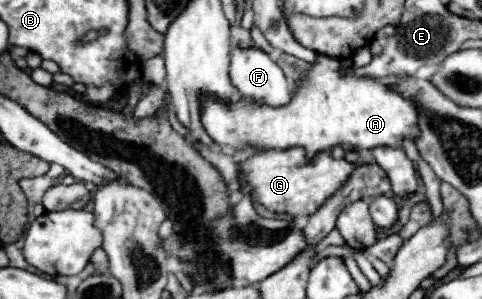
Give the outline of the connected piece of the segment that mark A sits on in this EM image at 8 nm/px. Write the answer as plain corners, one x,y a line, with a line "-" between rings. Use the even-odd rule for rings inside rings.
321,54
309,72
309,78
299,86
297,94
287,106
271,108
247,98
221,104
215,98
207,98
203,102
201,122
221,148
287,150
293,146
303,146
309,158
313,158
319,150
331,150
337,144
341,144
345,150
401,146
403,138
415,138
419,134
417,108
411,100
405,100
379,80
341,76
339,60

